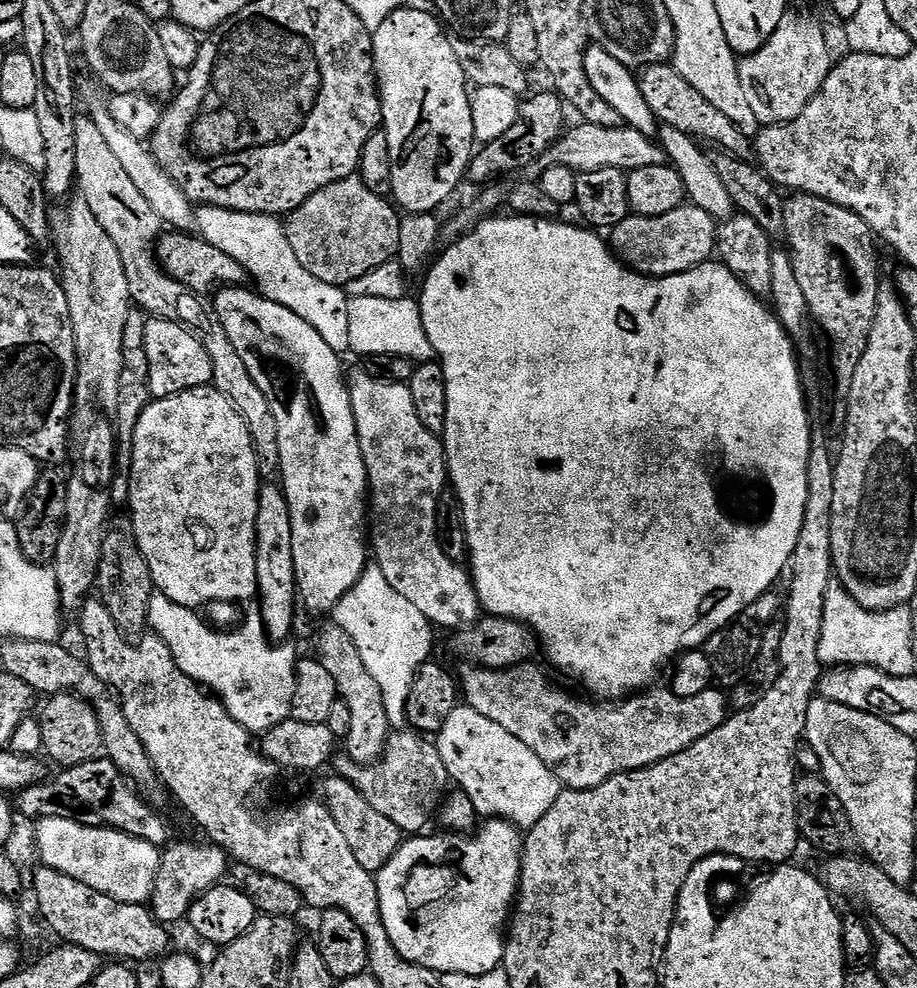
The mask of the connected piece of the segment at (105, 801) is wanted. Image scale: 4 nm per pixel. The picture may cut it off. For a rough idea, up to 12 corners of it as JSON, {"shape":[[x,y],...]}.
{"shape":[[112,760],[21,788],[23,819],[64,818],[157,846],[172,828]]}

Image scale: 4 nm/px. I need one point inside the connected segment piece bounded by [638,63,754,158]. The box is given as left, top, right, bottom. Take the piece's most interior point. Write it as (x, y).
(675, 102)

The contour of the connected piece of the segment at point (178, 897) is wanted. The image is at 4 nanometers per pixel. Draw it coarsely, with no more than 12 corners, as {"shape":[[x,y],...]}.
{"shape":[[211,842],[163,849],[150,907],[165,926],[227,877]]}

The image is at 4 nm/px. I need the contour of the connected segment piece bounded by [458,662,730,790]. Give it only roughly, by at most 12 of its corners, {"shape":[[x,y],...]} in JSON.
{"shape":[[464,666],[465,705],[565,789],[649,768],[730,715],[716,686],[619,702],[549,669]]}

